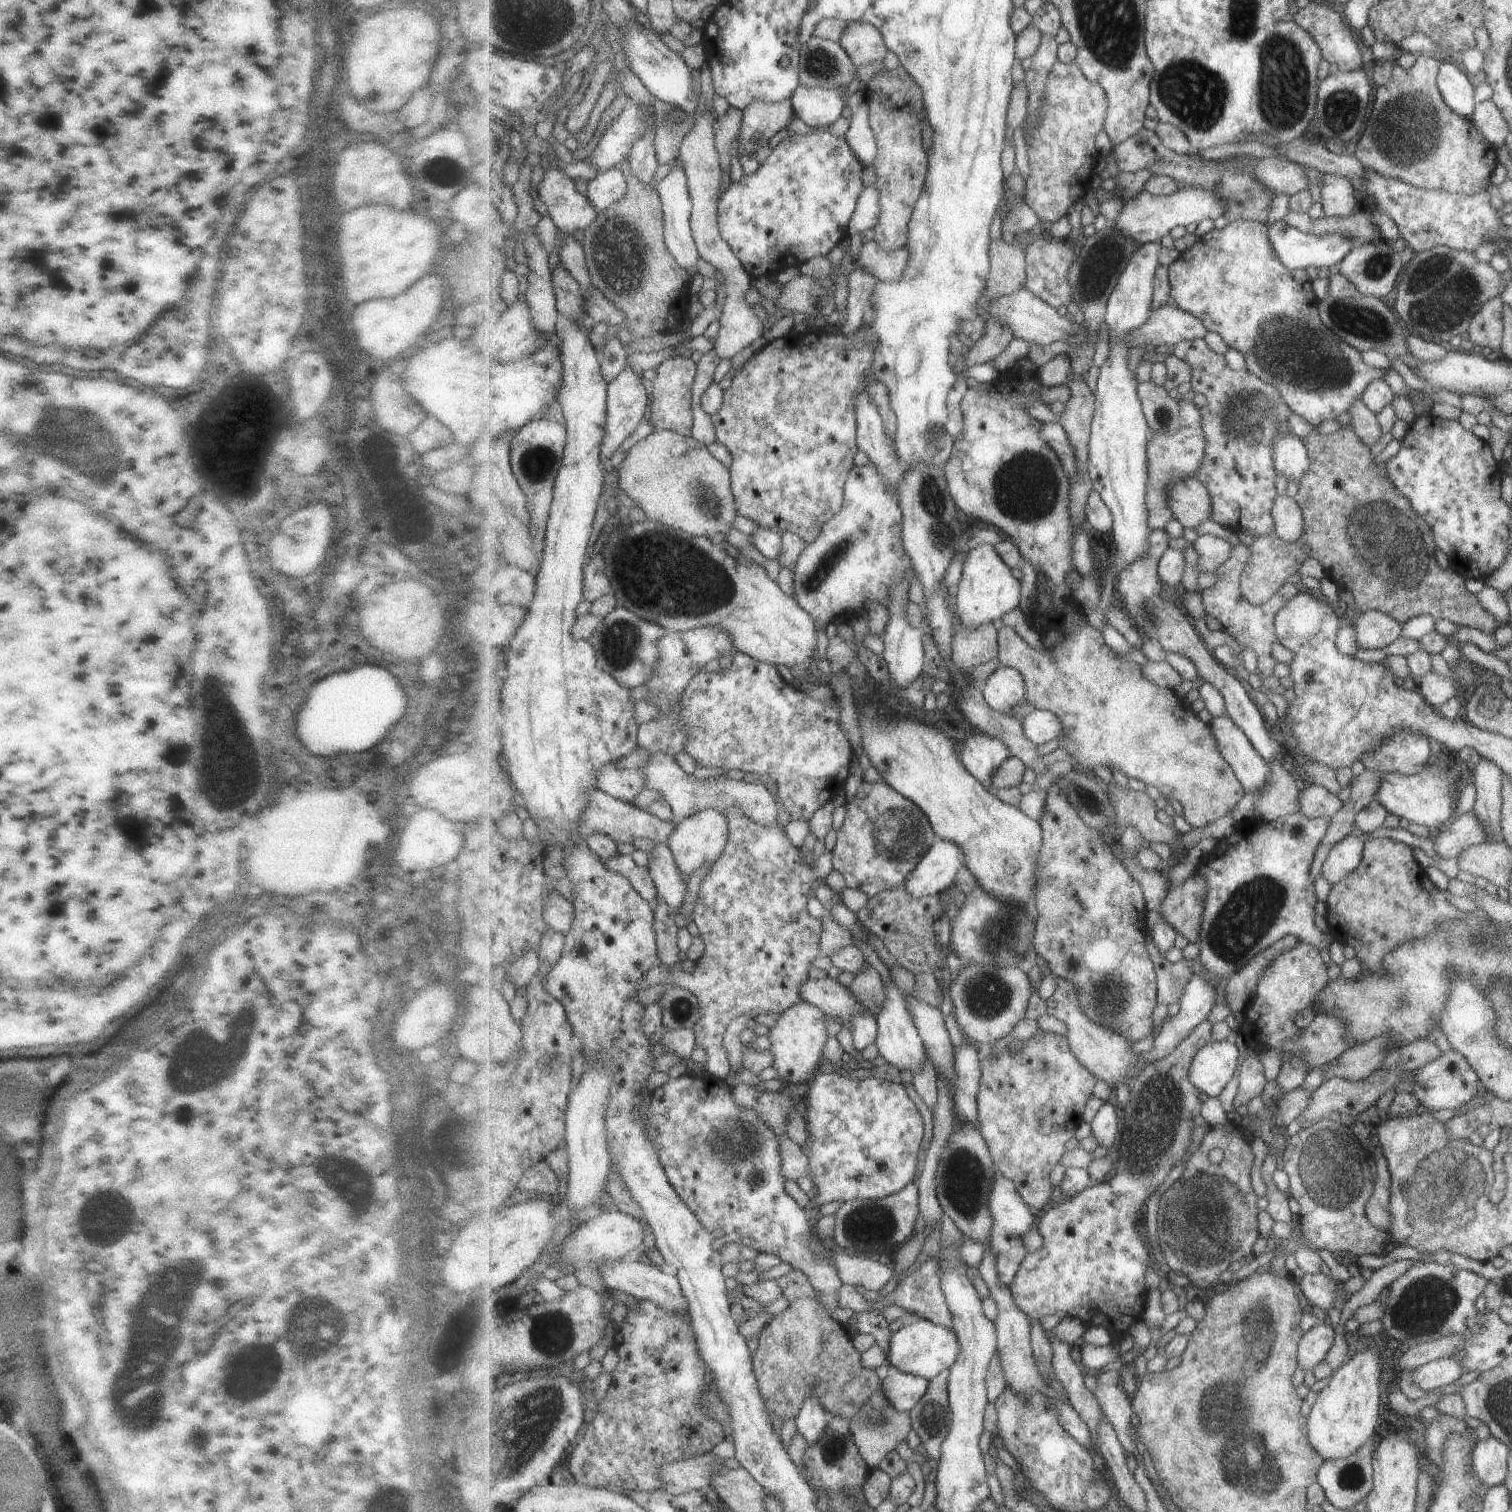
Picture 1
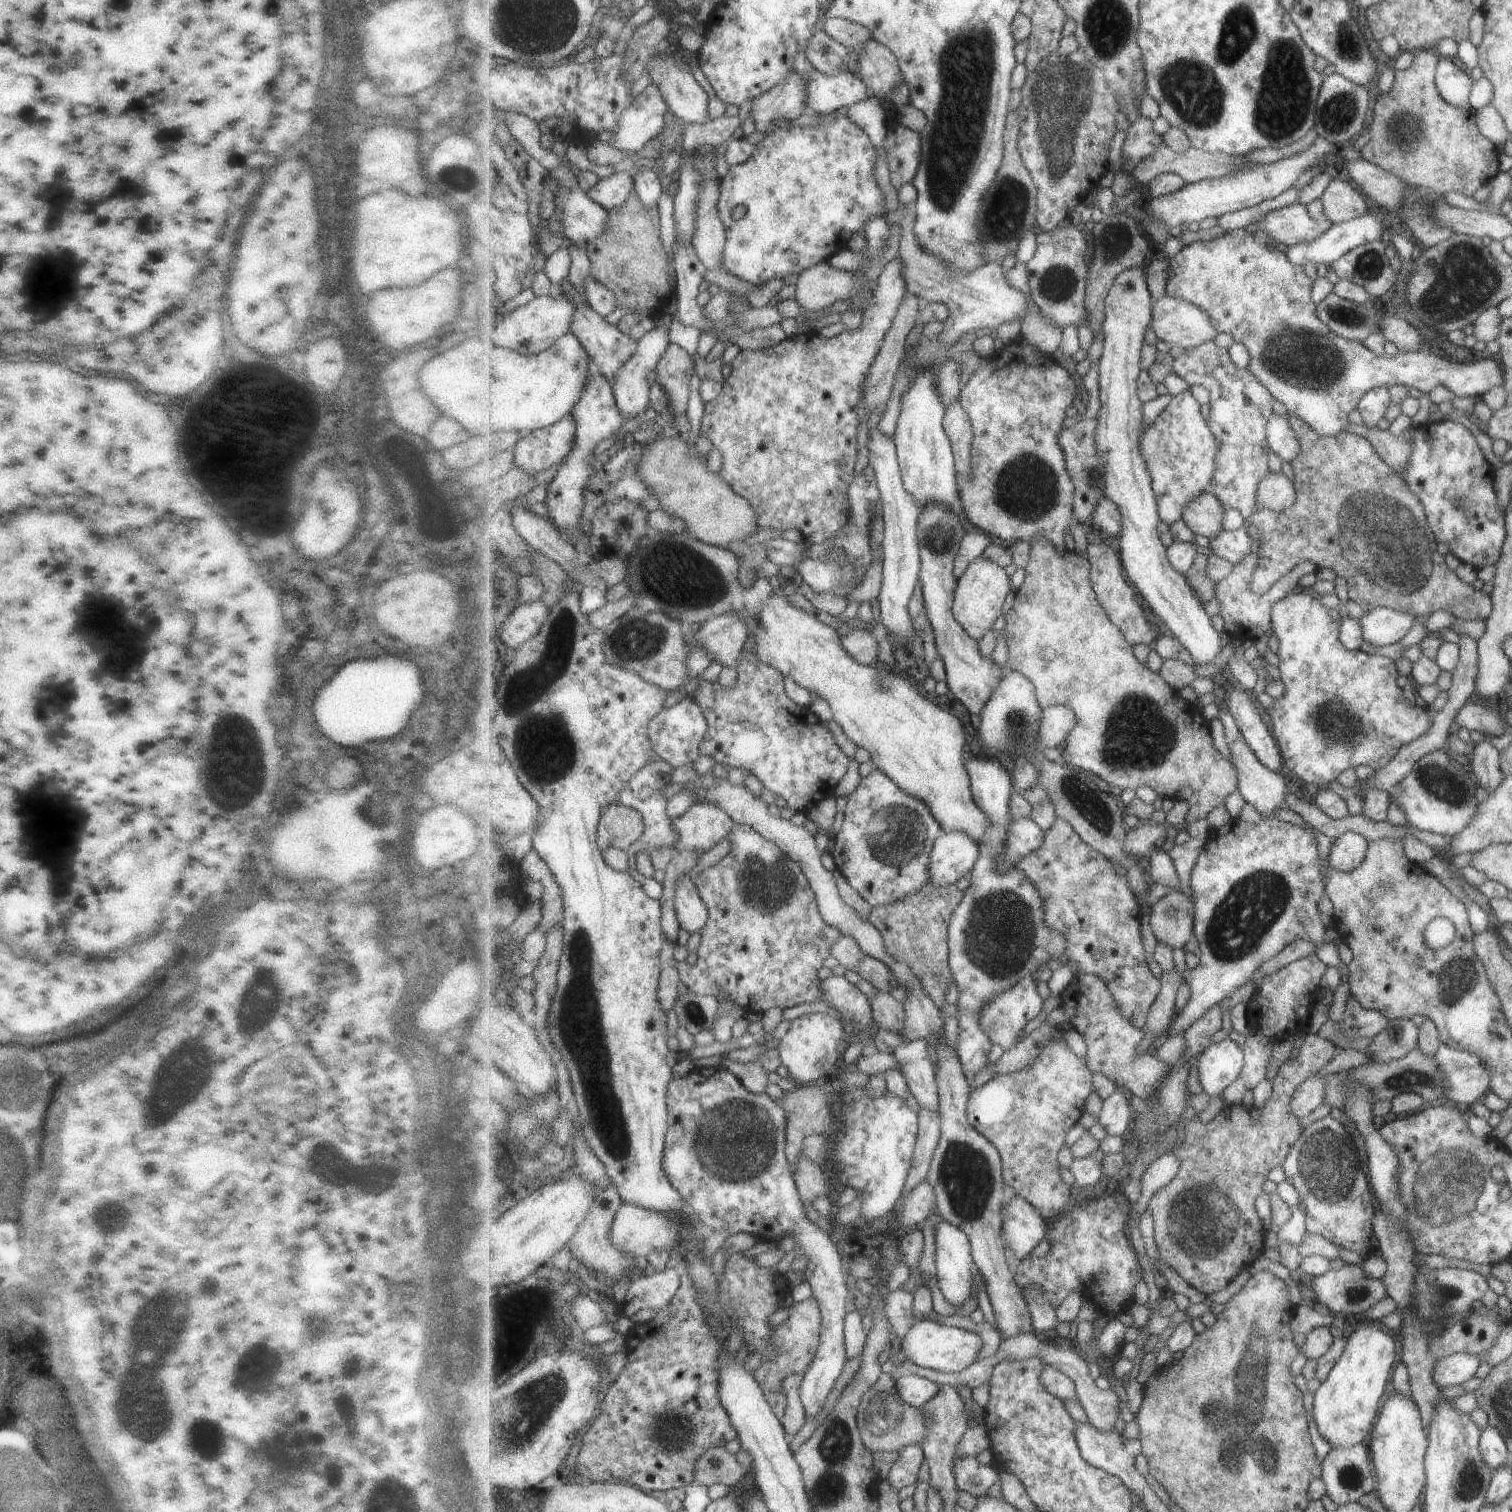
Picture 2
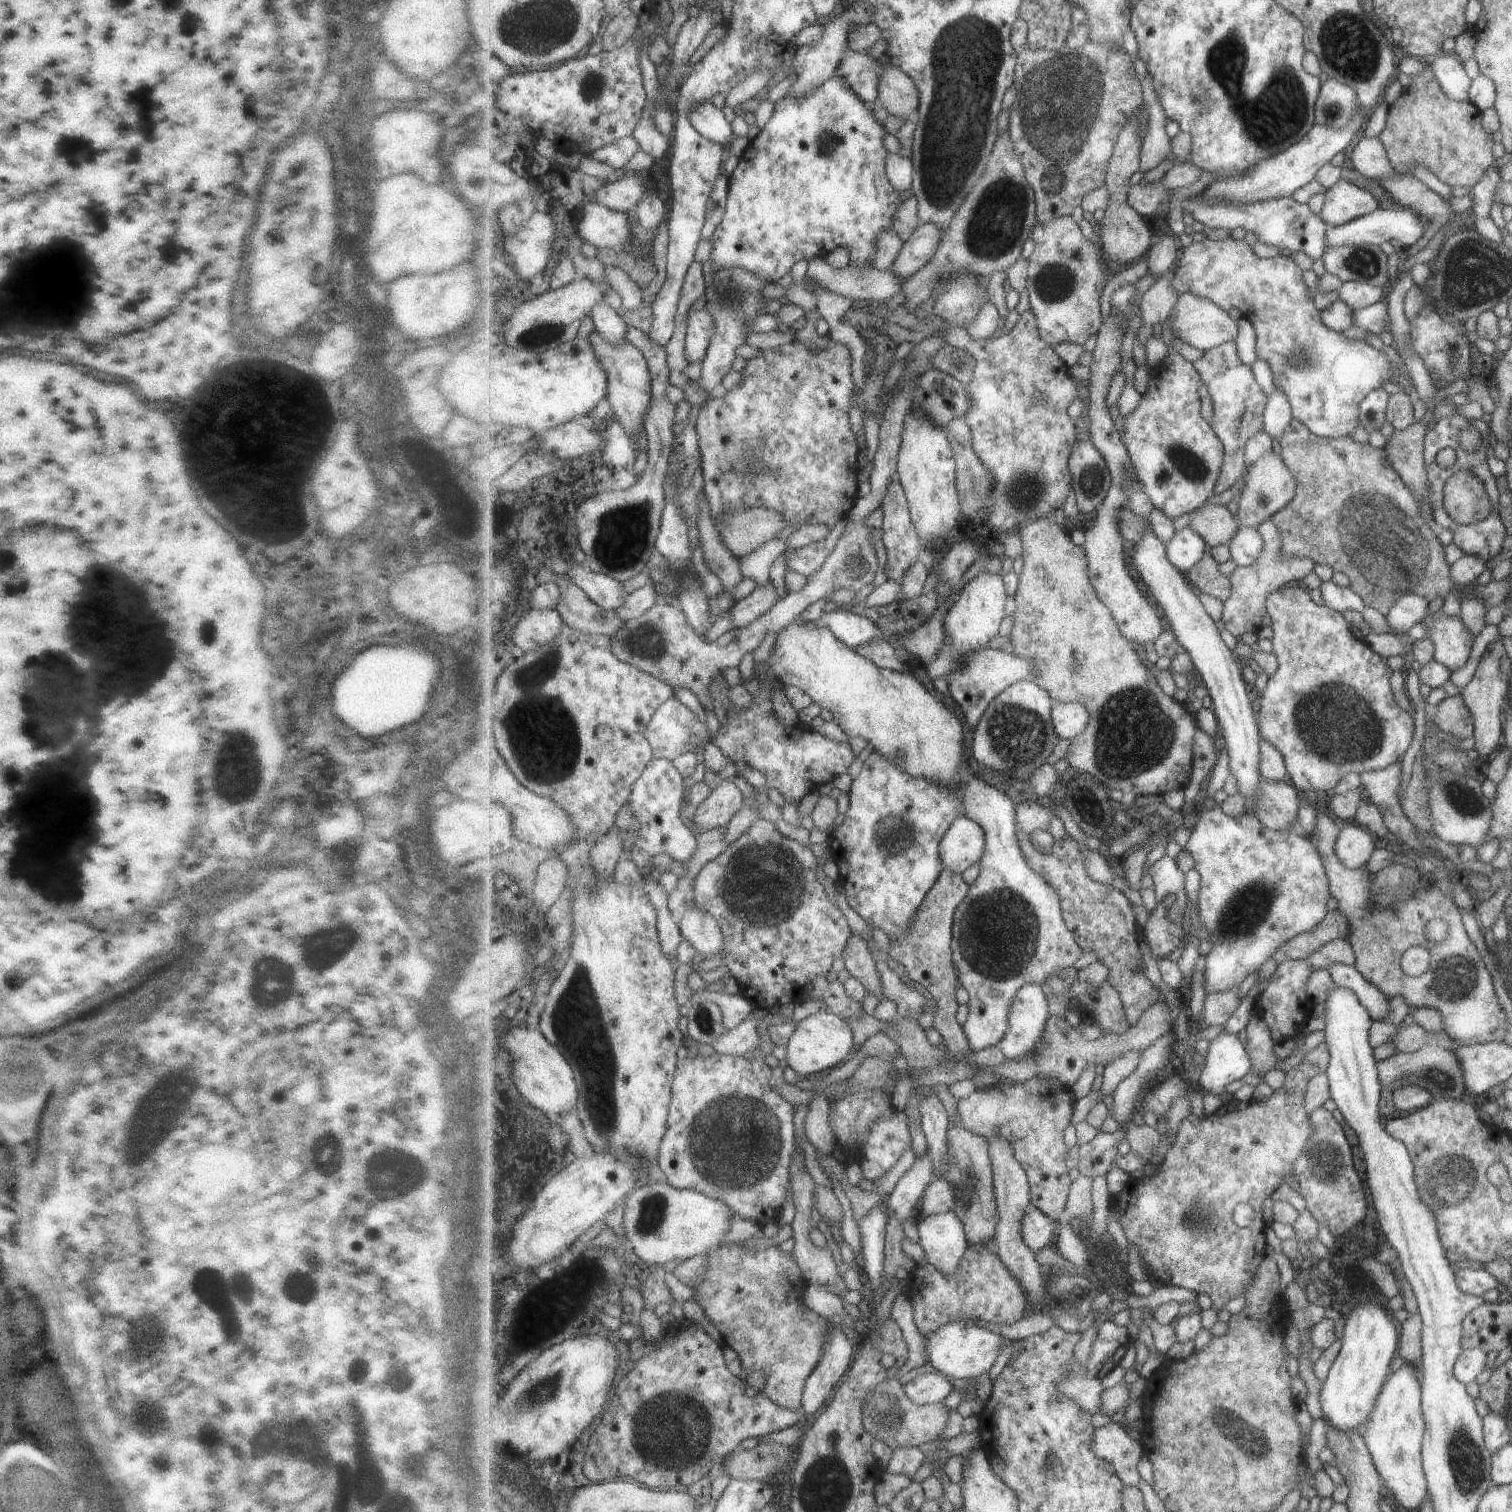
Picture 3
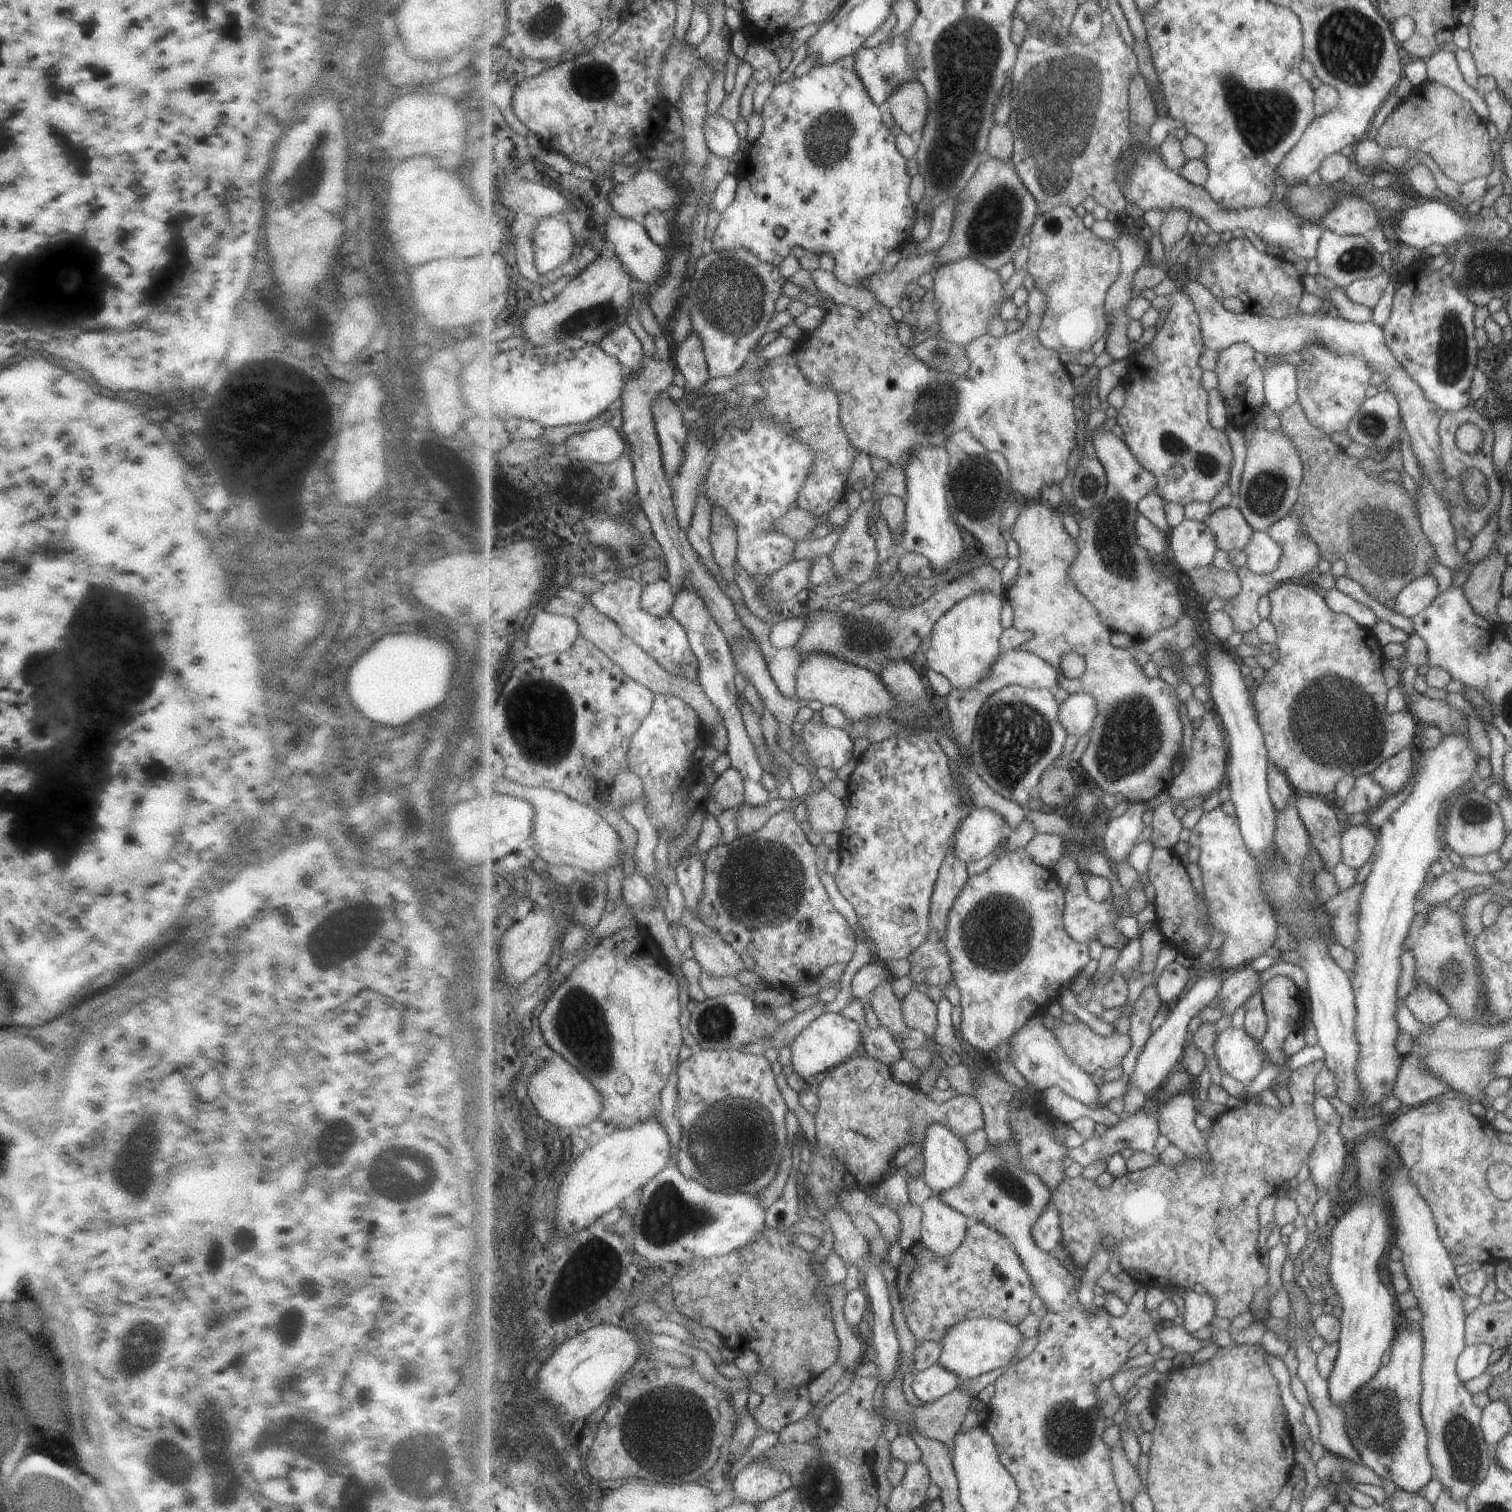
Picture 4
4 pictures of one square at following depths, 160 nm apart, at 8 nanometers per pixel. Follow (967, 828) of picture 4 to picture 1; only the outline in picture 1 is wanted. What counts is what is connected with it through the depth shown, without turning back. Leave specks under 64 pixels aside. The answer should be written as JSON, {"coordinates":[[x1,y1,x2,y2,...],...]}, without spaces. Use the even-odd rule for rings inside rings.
{"coordinates":[[938,839,903,885,917,898,943,893,953,885,966,860,967,853,958,844]]}

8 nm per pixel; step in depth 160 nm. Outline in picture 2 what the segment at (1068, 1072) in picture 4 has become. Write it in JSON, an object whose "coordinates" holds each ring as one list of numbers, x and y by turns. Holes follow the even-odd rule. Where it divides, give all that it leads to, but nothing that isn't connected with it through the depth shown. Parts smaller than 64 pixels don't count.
{"coordinates":[[1027,975,1015,987,1011,987,1008,991,1002,992,1002,995,992,998,980,1012,980,1025,988,1032,992,1044,999,1044,1005,1051,1013,1048,1021,1039,1023,1028,1035,1018,1039,1016,1043,1008,1043,998,1037,992,1037,982,1031,975]]}

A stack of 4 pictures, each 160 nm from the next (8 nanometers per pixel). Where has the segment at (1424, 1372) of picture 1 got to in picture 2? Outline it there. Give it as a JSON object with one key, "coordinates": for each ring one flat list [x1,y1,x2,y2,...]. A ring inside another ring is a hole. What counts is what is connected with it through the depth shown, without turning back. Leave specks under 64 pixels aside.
{"coordinates":[[1453,1353,1437,1359,1432,1368,1432,1381,1438,1388,1460,1385,1474,1376,1481,1363,1478,1355,1469,1353]]}

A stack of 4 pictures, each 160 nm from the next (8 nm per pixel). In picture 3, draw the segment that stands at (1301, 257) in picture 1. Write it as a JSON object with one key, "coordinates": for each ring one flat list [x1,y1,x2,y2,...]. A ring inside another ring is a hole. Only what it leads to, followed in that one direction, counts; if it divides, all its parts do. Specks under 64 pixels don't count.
{"coordinates":[[1384,208,1353,220,1352,223,1347,225,1343,224,1343,226,1337,226,1337,228,1330,228,1327,232,1326,247,1360,243,1380,245,1386,241,1397,240,1401,243,1403,249,1406,249,1421,238,1425,228,1429,228,1429,218,1421,216,1419,212,1413,212,1413,208,1397,208,1397,210]]}

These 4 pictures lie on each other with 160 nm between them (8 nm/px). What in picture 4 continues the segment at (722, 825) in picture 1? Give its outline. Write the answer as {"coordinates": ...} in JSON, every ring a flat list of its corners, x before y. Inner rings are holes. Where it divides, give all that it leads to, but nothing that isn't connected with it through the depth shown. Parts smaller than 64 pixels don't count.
{"coordinates":[[730,766,720,774,710,788,710,797,725,809,739,808,746,802,744,776]]}

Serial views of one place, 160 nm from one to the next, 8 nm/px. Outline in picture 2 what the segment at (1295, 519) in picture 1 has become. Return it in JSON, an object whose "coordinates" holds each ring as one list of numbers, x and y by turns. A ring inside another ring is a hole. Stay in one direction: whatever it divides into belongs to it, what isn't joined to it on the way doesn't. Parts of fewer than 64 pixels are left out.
{"coordinates":[[1283,473,1270,474,1260,482,1260,490,1257,492,1257,502,1263,509,1269,509,1276,513,1285,513,1296,501,1296,488,1291,480]]}

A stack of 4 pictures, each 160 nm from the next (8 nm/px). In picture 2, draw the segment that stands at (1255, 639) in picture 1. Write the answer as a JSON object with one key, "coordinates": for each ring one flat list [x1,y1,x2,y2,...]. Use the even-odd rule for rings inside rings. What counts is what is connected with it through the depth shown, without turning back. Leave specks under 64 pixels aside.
{"coordinates":[[1249,553,1241,563,1234,565,1233,572,1216,584,1216,600,1220,605,1220,616,1224,619,1224,631,1231,637,1242,641,1244,639,1255,640,1257,637,1273,634,1275,631,1272,625,1272,610,1275,604,1286,596,1295,592,1299,586,1299,580,1305,574,1315,574,1318,566,1311,561,1304,561,1298,564,1288,575,1285,575,1273,588,1265,594,1257,594,1252,591,1251,580,1259,566,1260,556,1256,553]]}

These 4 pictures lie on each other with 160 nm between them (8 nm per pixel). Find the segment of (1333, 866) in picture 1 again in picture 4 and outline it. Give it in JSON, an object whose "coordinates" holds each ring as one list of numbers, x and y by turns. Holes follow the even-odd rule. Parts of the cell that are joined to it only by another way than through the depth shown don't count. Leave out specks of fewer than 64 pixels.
{"coordinates":[[1363,824,1349,826,1342,839,1342,862,1359,871,1376,854,1377,848,1378,837,1371,828]]}

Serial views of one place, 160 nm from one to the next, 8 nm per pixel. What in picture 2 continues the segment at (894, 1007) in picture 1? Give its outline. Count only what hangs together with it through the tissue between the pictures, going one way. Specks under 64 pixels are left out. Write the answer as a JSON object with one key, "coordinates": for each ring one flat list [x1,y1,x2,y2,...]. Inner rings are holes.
{"coordinates":[[879,1028,874,1038,874,1044,879,1052,894,1055,900,1065,900,1072,907,1081,910,1092,915,1095,920,1106,938,1111,940,1107,939,1087,936,1081,935,1066,933,1066,933,1062,929,1058,930,1042,927,1039,907,1040,904,1038,904,1034]]}

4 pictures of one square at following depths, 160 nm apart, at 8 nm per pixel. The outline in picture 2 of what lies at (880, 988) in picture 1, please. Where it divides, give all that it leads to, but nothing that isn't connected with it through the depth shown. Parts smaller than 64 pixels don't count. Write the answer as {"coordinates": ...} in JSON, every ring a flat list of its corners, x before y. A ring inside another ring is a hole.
{"coordinates":[[877,991,870,1000,874,1022,879,1028,904,1034,906,1010,904,1002,895,1000,887,991]]}

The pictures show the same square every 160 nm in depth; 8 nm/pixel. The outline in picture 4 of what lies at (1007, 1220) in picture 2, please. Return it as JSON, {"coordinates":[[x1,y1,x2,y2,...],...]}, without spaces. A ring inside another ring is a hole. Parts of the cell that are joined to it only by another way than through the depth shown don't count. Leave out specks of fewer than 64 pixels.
{"coordinates":[[1048,1208,1032,1228,1033,1238,1039,1248,1059,1253,1059,1244,1064,1238,1062,1231,1062,1218,1055,1208]]}

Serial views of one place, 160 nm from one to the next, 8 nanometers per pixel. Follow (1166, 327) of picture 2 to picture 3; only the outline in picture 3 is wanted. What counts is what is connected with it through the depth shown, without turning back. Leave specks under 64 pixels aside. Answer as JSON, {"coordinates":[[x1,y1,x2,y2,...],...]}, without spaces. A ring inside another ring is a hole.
{"coordinates":[[1185,292,1179,295,1179,300,1173,312,1169,312,1172,320,1174,335,1183,340,1183,343,1201,351,1211,350,1229,341,1236,342,1239,333,1243,330,1239,320,1231,318,1231,314,1225,312,1221,306,1217,306,1213,300,1197,296,1193,292]]}

